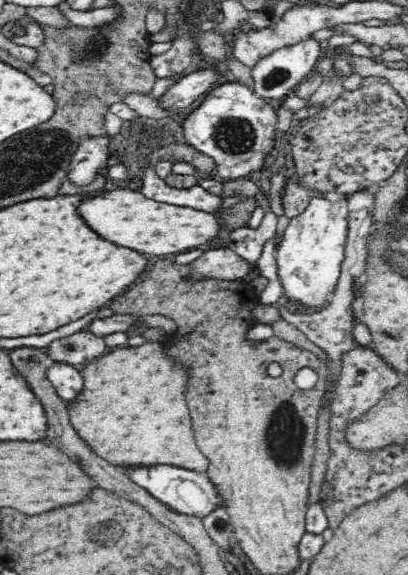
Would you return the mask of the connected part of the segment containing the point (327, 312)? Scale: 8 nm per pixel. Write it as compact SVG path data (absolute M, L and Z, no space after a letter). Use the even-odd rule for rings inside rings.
M346 249L346 261L341 263L341 273L337 284L334 287L334 297L331 302L326 302L321 311L311 314L290 313L286 307L278 302L270 304L278 309L281 319L288 321L290 325L300 329L304 335L314 345L322 348L326 353L326 387L324 395L320 401L321 407L328 407L337 396L337 387L342 375L342 366L344 365L344 358L346 353L356 349L359 345L353 338L354 321L354 291L352 291L352 279L354 275L360 275L362 271L362 263L366 263L366 253L364 249Z

